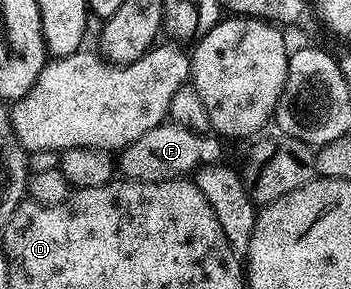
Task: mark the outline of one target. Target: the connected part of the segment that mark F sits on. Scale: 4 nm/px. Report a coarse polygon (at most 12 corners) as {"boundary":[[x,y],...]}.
{"boundary":[[164,121],[118,155],[131,181],[179,180],[221,160],[221,140]]}

